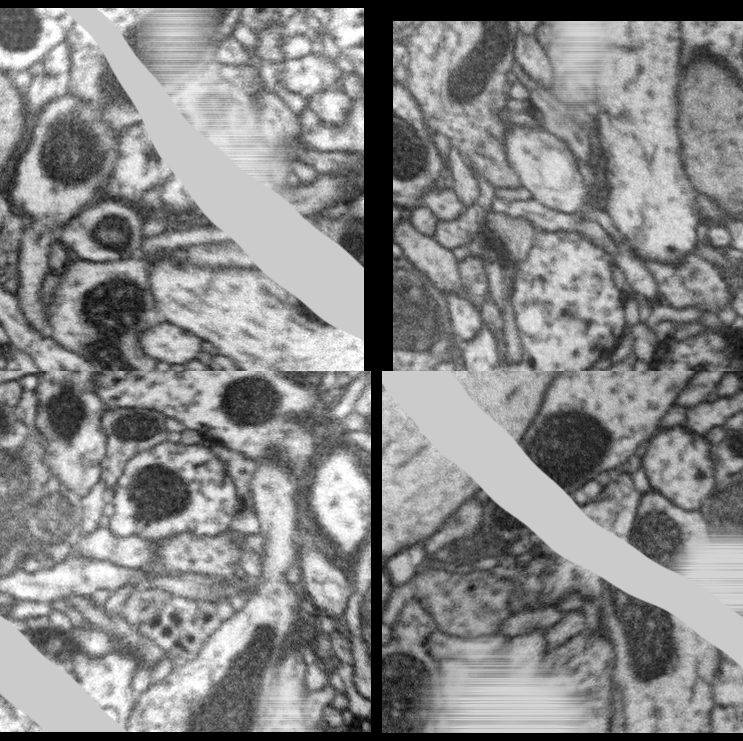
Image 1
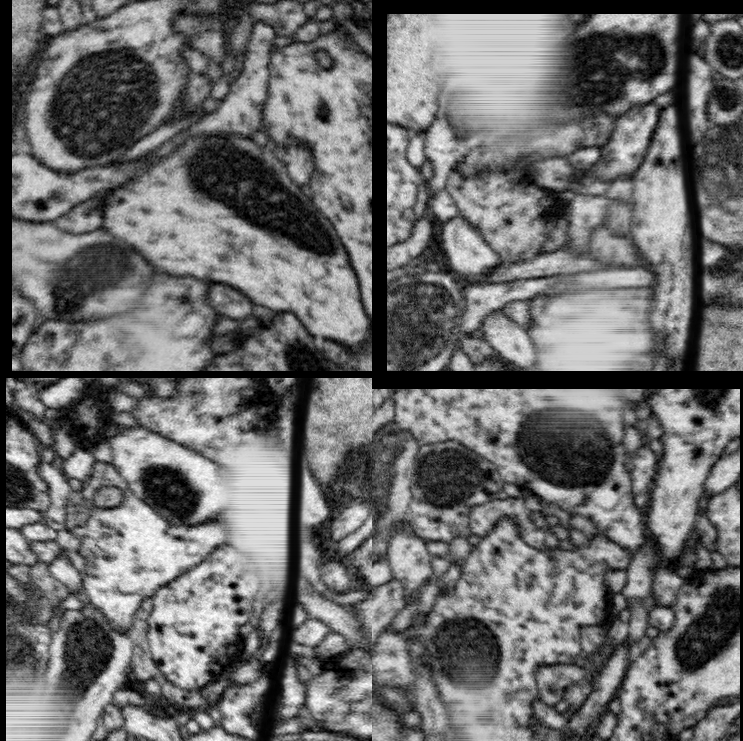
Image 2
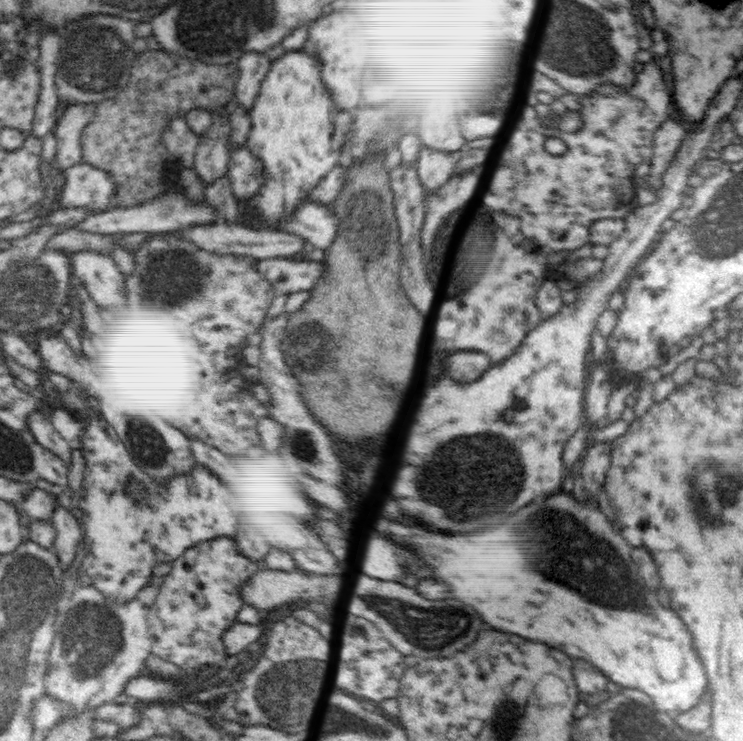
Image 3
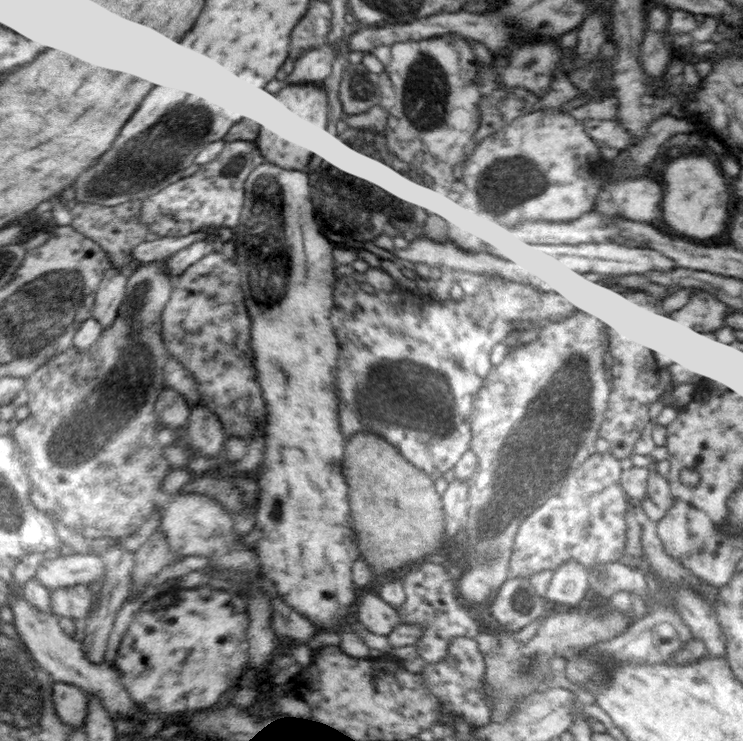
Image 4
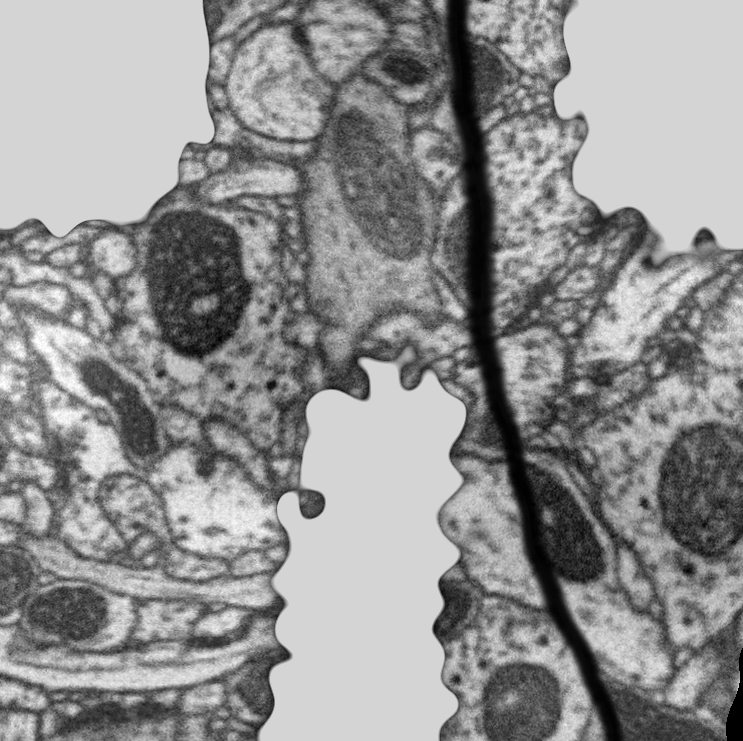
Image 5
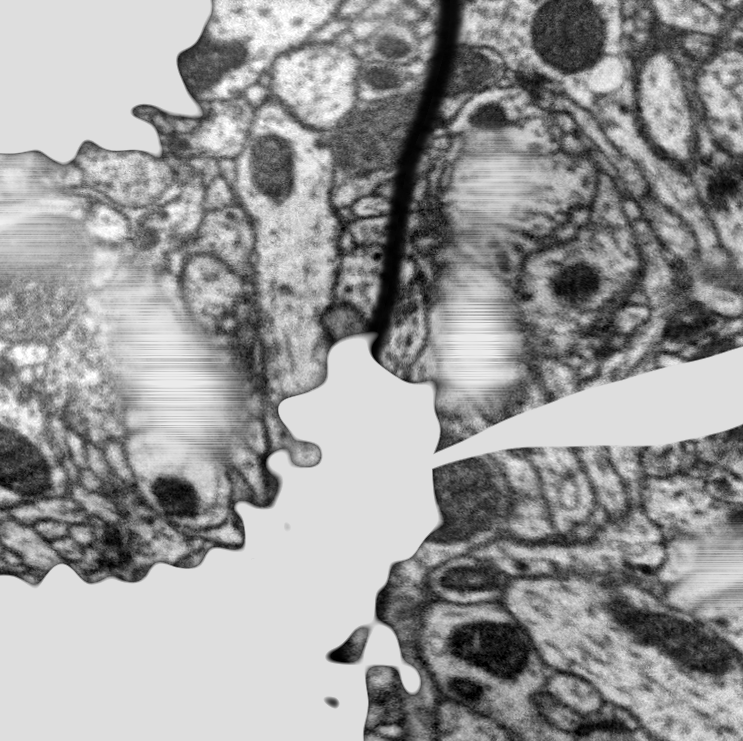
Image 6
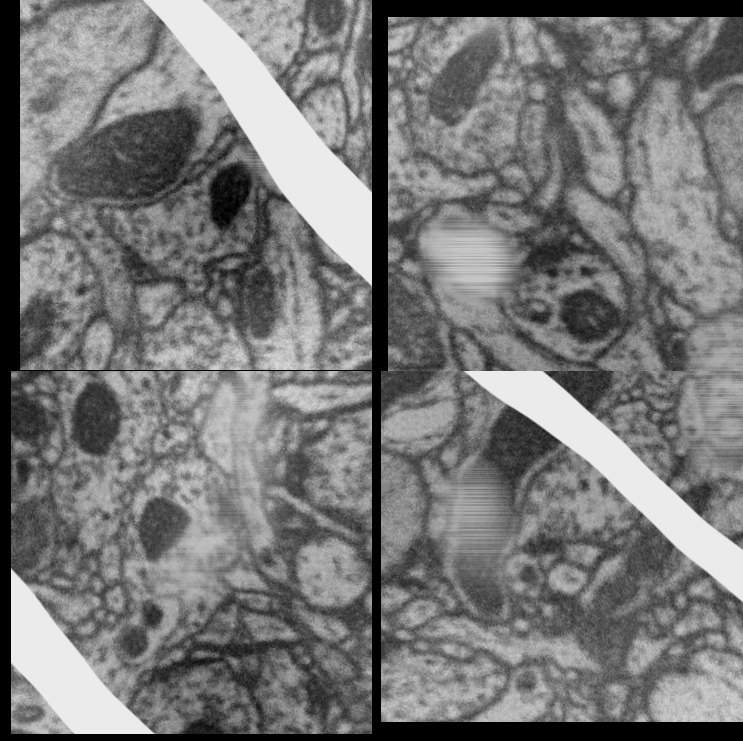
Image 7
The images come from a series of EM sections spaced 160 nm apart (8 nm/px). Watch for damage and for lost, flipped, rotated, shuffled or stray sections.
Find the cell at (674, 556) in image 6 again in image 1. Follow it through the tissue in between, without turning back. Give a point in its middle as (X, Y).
(330, 107)

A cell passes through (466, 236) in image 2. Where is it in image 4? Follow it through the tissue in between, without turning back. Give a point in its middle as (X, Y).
(110, 290)

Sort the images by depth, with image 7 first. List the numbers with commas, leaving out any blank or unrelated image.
7, 4, 1, 6, 2, 3, 5

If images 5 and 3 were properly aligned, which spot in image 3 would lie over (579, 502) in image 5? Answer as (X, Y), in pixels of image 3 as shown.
(592, 520)

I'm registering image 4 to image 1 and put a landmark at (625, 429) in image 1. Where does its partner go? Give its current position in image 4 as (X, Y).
(260, 62)

